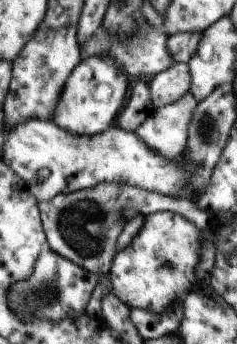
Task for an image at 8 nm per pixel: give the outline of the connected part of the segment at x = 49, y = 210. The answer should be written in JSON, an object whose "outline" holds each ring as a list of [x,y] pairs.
{"outline":[[[99,183],[92,188],[54,195],[48,201],[37,202],[37,208],[46,247],[97,277],[104,277],[109,272],[116,251],[116,239],[125,224],[122,219],[124,209],[134,209],[142,215],[171,211],[184,217],[202,233],[208,231],[207,223],[210,217],[206,211],[200,211],[196,207],[194,199],[175,198],[129,185],[117,186],[113,183]]]}

